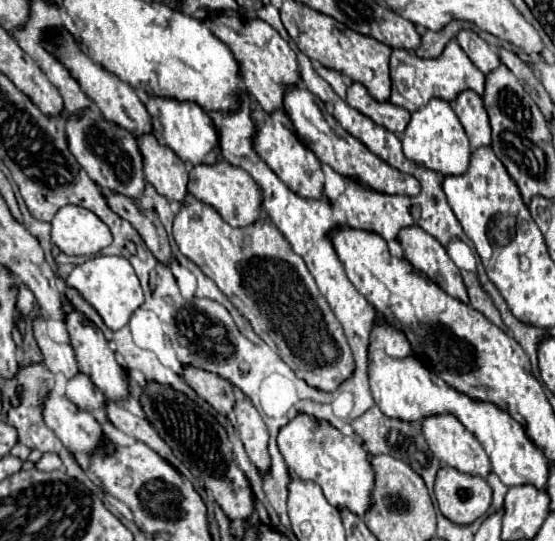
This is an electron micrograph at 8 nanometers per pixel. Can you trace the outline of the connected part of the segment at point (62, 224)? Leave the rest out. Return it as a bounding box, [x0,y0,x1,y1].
[51,205,113,255]

